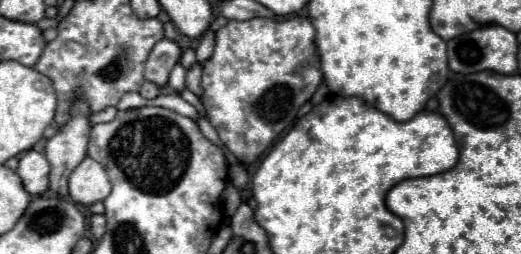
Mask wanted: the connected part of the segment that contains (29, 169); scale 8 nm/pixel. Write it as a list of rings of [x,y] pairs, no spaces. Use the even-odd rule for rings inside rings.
[[[32,149],[32,153],[24,153],[20,157],[20,165],[16,169],[16,173],[20,175],[24,189],[30,195],[44,195],[48,191],[48,159],[44,157],[44,153],[36,153]]]

